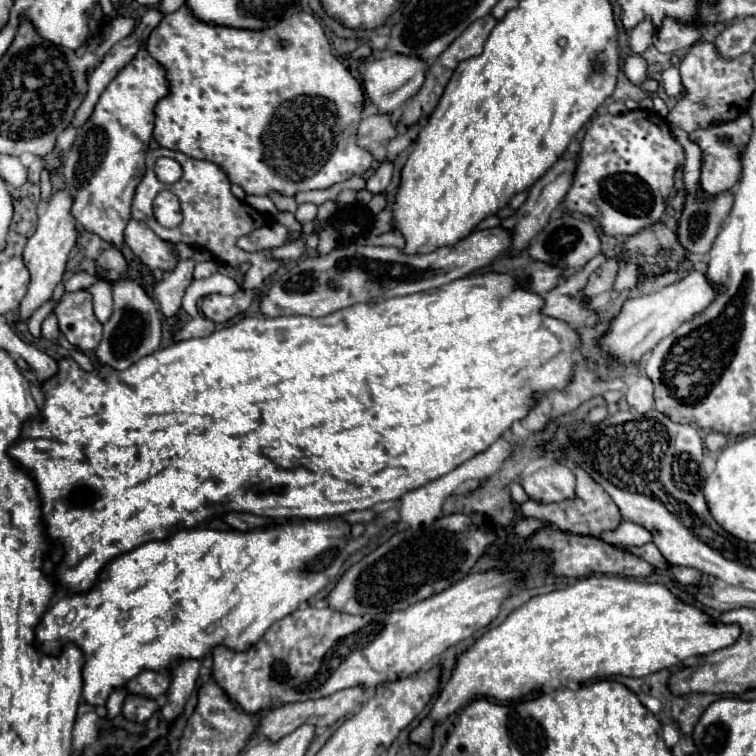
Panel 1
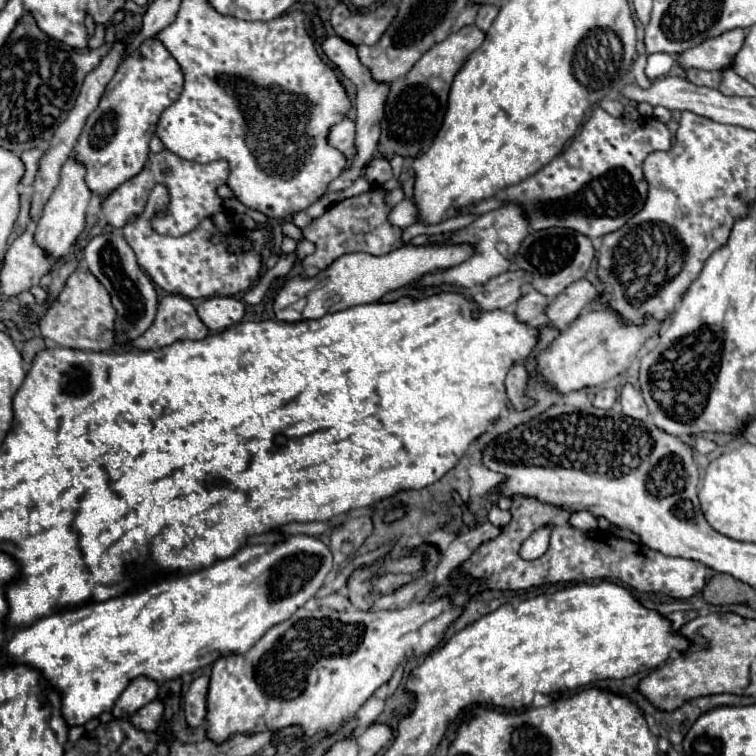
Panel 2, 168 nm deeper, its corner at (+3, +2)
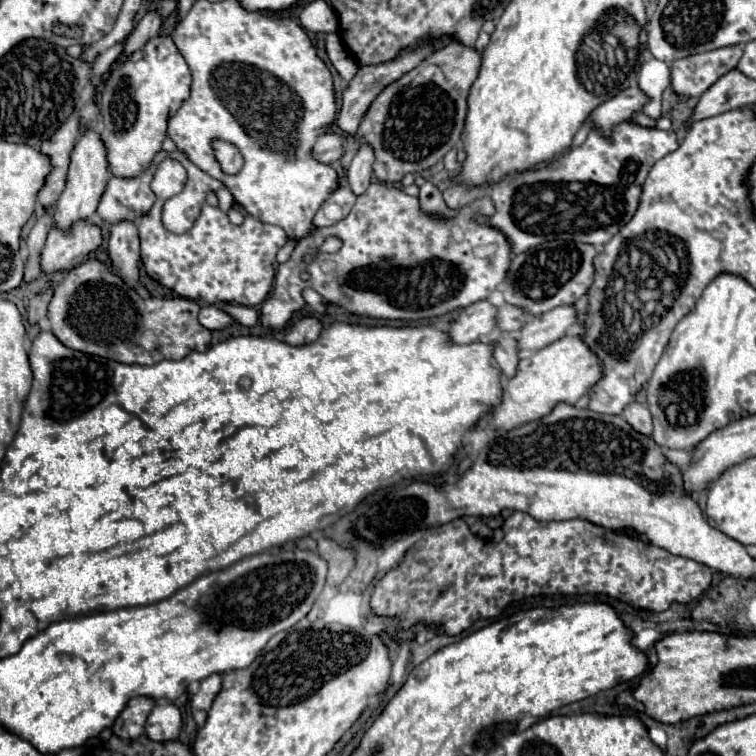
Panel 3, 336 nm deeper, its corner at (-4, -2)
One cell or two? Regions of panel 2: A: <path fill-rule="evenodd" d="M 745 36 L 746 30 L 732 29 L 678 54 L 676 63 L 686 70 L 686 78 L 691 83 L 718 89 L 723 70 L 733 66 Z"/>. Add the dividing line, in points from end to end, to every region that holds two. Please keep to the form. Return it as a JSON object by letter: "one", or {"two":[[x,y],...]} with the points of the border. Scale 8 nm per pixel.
{"A":{"two":[[686,70],[693,67],[700,70],[716,70],[721,72]]}}

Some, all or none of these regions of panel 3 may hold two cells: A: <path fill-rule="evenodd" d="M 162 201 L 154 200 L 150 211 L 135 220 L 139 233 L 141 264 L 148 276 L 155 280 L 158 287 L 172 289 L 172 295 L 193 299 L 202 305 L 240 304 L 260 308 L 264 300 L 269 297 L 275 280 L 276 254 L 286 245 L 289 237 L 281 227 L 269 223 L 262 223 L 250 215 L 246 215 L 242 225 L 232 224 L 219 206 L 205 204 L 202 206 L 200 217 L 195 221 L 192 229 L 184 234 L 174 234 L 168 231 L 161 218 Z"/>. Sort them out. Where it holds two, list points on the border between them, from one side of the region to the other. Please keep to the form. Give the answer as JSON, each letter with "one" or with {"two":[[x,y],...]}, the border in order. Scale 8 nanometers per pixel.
{"A":"one"}

